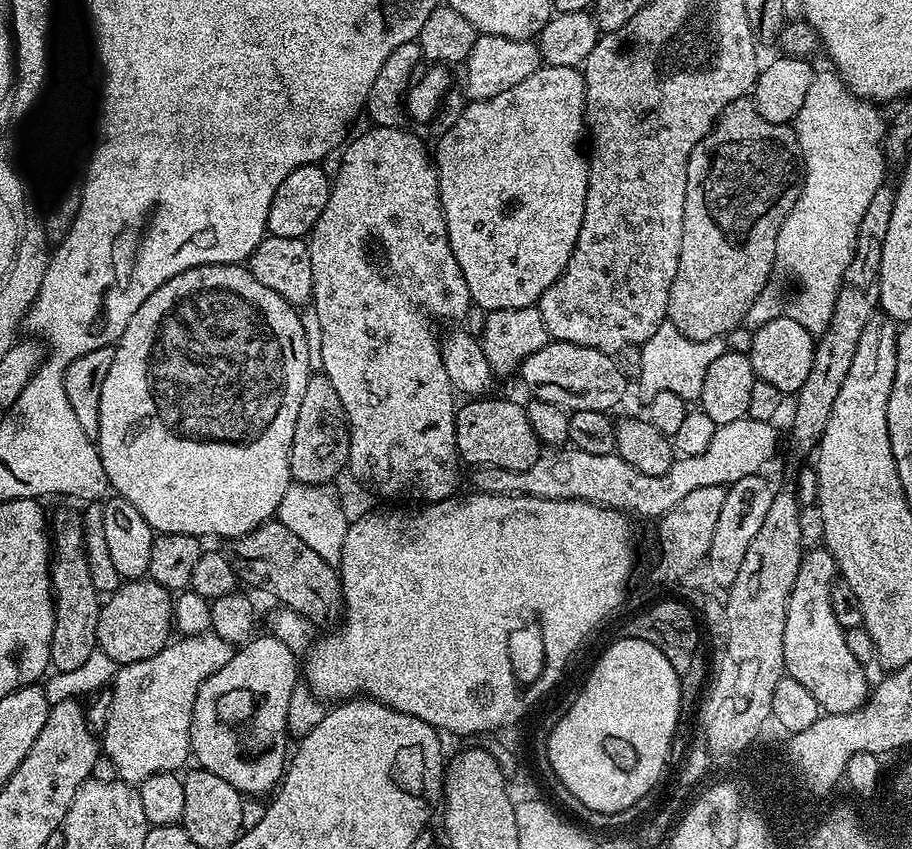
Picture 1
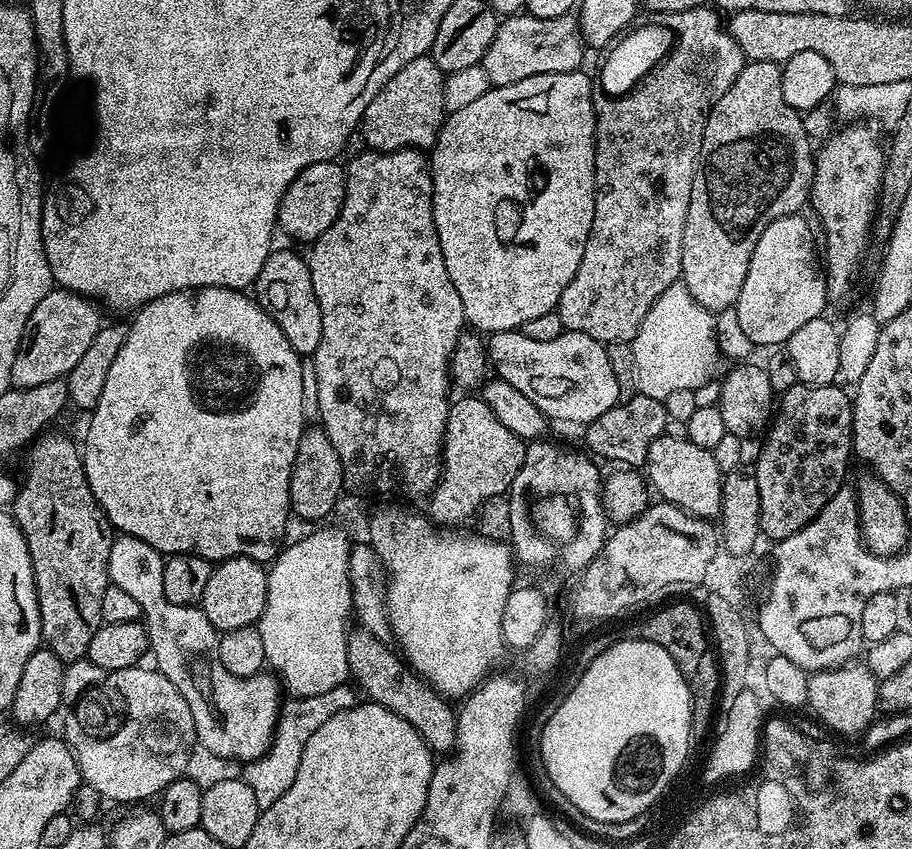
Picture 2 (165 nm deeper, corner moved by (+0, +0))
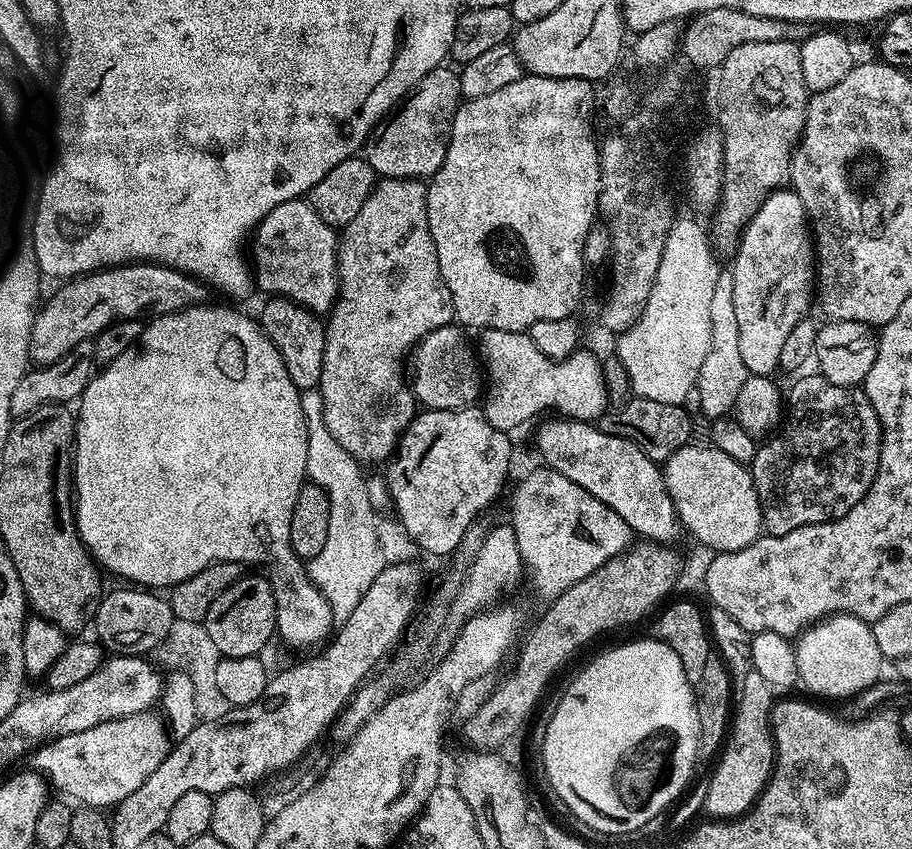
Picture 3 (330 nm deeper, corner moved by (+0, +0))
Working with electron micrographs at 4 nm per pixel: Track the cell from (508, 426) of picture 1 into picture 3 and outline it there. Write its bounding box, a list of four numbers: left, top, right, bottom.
[386,407,512,557]

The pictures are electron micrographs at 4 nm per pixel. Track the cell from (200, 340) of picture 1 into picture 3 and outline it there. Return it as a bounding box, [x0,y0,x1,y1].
[72,302,308,590]

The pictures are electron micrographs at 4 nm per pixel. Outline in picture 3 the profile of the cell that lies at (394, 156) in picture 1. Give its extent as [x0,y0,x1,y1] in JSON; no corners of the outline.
[318,179,454,465]

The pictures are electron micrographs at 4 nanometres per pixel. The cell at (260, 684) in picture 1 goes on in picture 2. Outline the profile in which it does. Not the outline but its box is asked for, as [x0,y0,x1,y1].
[108,535,282,762]

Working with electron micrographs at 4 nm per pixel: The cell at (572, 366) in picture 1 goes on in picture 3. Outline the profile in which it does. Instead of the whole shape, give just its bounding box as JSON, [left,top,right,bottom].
[476,328,609,432]

